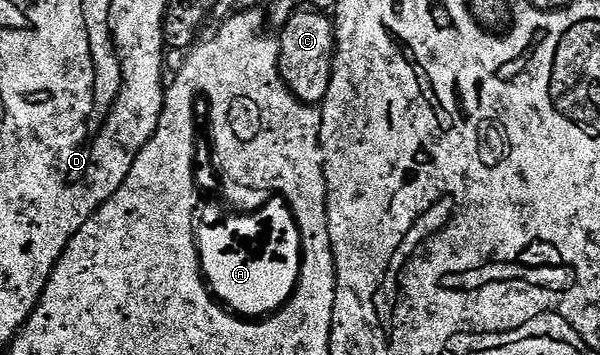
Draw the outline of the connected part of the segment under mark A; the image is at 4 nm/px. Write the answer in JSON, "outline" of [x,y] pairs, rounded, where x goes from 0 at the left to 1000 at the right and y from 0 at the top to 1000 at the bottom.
{"outline":[[[373,521],[368,569],[355,606],[355,623],[365,637],[365,828],[405,879],[468,879],[492,823],[505,741],[505,690],[492,606],[467,546],[452,549],[428,592],[403,594],[385,558],[383,524]]]}

